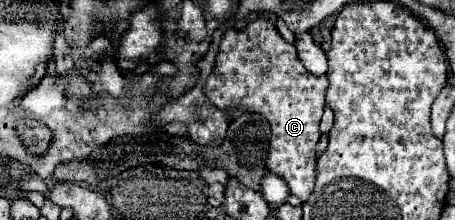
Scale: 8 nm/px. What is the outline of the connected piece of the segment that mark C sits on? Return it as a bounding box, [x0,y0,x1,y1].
[206,18,328,202]

